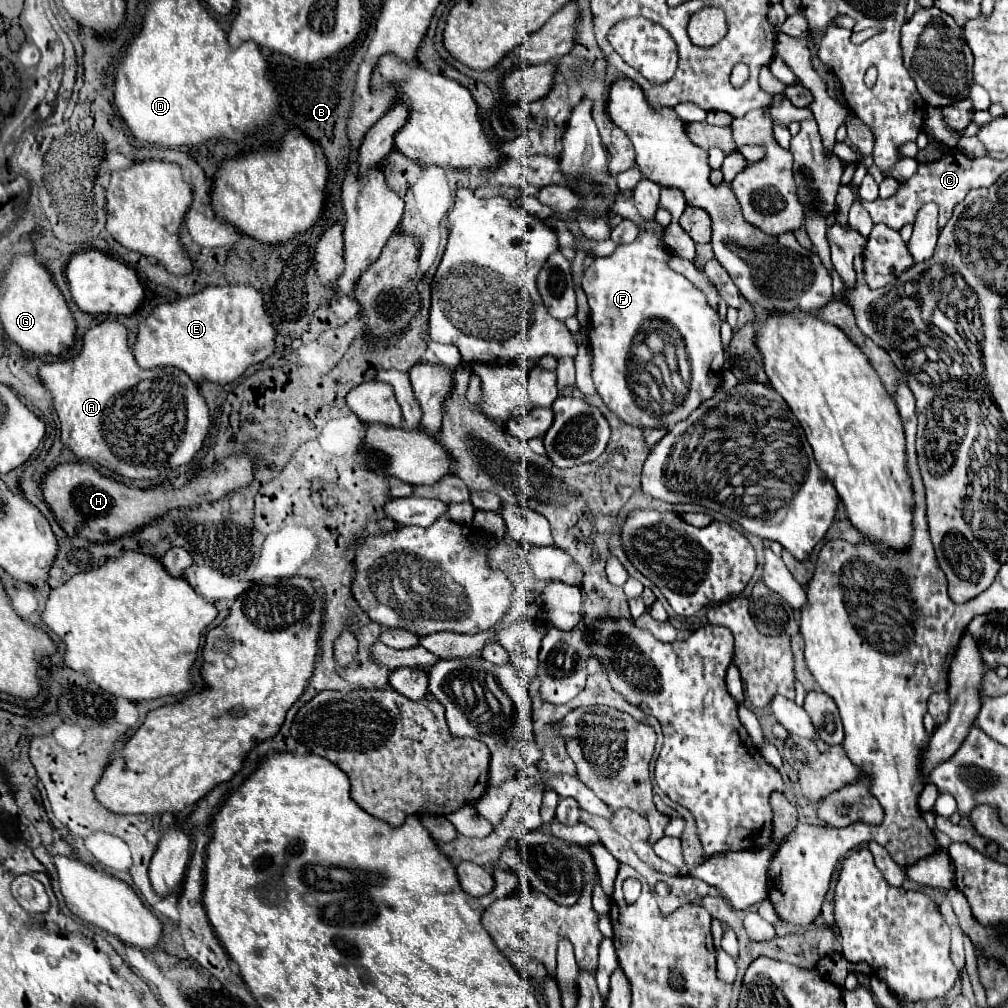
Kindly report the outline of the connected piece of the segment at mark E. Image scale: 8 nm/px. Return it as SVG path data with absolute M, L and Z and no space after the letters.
M208 286L198 294L164 302L146 314L138 324L138 334L134 342L134 358L142 368L174 366L184 372L194 382L208 378L218 384L228 384L236 380L252 362L262 362L274 352L274 326L272 318L264 308L262 294L250 286Z

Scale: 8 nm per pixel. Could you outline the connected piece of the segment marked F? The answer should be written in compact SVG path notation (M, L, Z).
M640 232L636 242L628 246L618 246L614 254L596 258L588 270L584 272L582 288L588 296L590 304L590 324L588 324L588 340L590 340L590 356L592 356L592 382L596 392L602 396L604 404L628 426L640 426L651 430L657 425L670 428L668 419L659 421L650 415L650 404L636 398L628 382L628 358L632 340L636 336L636 318L662 318L674 330L680 332L690 366L692 380L688 394L678 406L676 422L684 420L692 410L696 410L704 400L712 398L720 386L724 350L720 338L720 318L706 302L704 294L682 274L668 268L666 260L670 250L666 250L664 242L650 232Z

